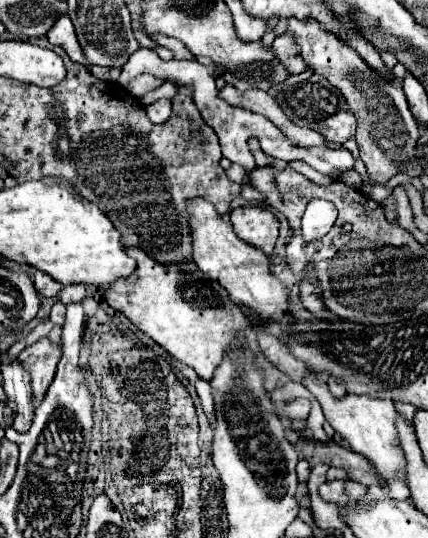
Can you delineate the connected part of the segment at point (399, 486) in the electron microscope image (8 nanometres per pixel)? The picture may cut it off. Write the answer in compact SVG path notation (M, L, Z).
M401 479L389 481L389 496L397 501L405 501L410 496L410 491L407 484Z

